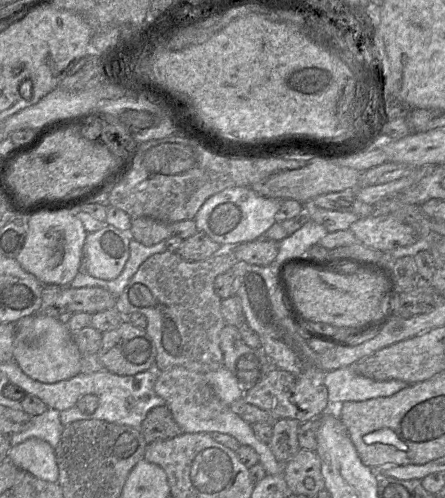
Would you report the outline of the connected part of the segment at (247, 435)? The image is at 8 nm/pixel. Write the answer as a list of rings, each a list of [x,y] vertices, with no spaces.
[[[175,366],[158,372],[154,390],[165,401],[165,405],[171,411],[175,422],[183,433],[220,432],[231,435],[240,445],[250,446],[257,452],[259,462],[267,475],[282,474],[283,465],[275,459],[269,445],[256,437],[252,426],[216,396],[202,372],[189,370],[182,366]]]

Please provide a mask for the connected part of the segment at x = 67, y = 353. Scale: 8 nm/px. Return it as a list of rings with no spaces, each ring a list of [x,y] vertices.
[[[36,313],[17,321],[13,360],[30,378],[55,383],[80,373],[82,353],[73,341],[71,331],[58,318]]]

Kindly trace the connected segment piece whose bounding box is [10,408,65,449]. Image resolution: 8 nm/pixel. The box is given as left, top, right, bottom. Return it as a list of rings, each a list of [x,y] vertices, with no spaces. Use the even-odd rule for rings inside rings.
[[[48,408],[42,414],[33,416],[32,425],[28,429],[10,435],[11,446],[30,438],[39,438],[55,449],[65,427],[60,422],[59,413],[56,409]]]

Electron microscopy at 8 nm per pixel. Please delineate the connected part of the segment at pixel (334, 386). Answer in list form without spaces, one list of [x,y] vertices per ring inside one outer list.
[[[343,367],[326,372],[323,384],[328,391],[329,404],[389,397],[409,385],[395,379],[374,381],[356,373],[354,367]]]

